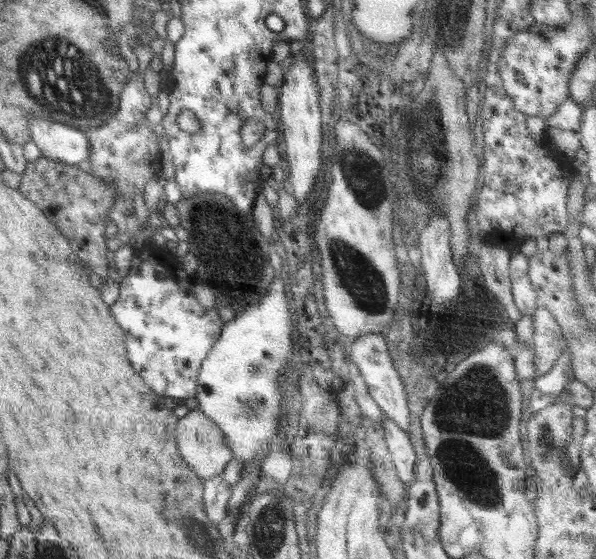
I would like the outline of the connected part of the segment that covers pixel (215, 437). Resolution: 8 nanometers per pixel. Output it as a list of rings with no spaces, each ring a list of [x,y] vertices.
[[[196,408],[178,420],[175,427],[176,447],[184,463],[196,472],[201,479],[213,478],[222,474],[225,466],[234,456],[224,432],[203,412]]]

